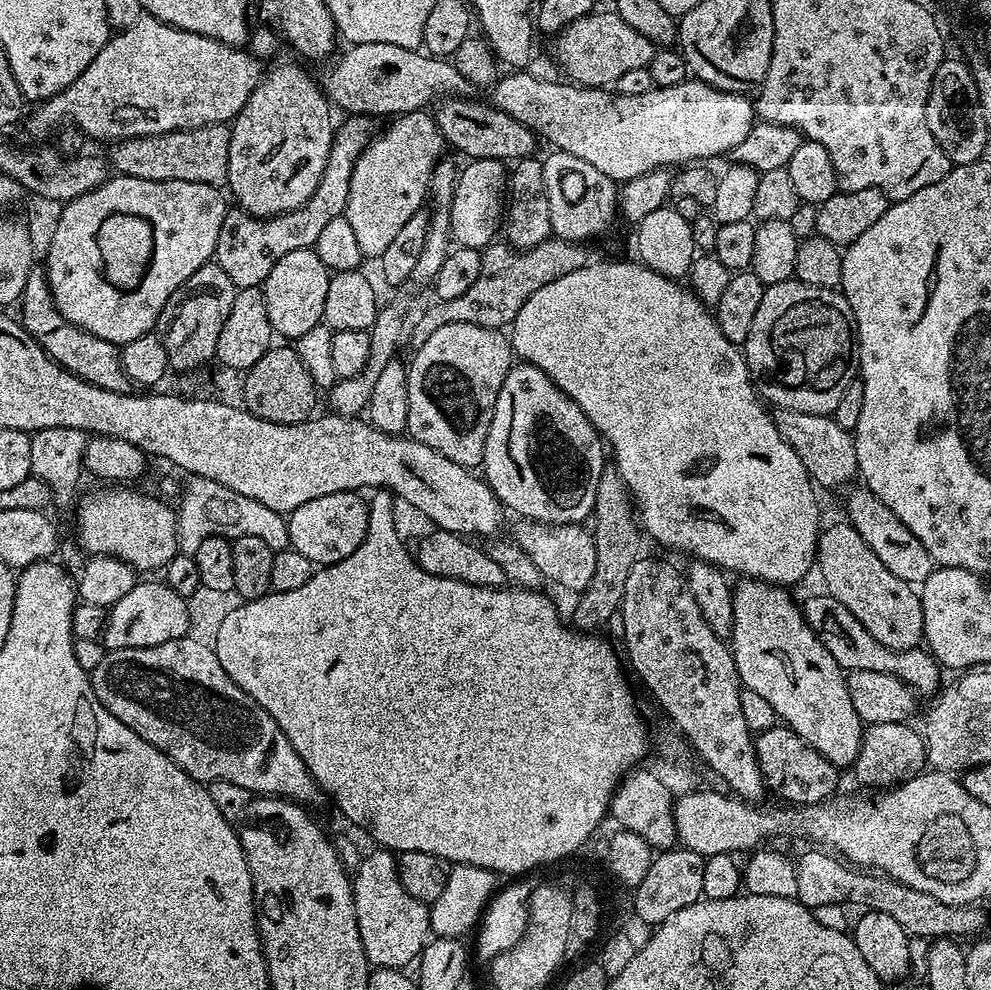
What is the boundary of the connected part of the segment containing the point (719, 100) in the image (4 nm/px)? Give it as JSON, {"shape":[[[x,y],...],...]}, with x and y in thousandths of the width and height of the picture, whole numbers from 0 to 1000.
{"shape":[[[517,71],[506,76],[494,90],[495,104],[515,115],[515,119],[527,123],[527,127],[541,134],[546,142],[554,141],[558,151],[579,156],[579,160],[587,160],[587,164],[595,164],[595,168],[607,172],[607,176],[623,184],[644,180],[661,170],[677,171],[678,166],[694,168],[699,164],[714,164],[717,158],[727,158],[730,154],[731,157],[738,155],[739,149],[757,135],[761,124],[761,105],[754,96],[731,93],[701,79],[689,81],[684,87],[660,87],[652,95],[628,97],[613,88],[591,89],[576,83],[560,85],[557,81],[544,89],[544,79],[535,74],[533,71]]]}

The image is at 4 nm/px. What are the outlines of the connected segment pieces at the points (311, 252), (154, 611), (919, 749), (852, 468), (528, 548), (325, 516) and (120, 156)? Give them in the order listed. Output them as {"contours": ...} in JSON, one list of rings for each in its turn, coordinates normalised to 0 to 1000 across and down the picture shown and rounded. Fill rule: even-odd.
{"contours":[[[[318,249],[305,253],[293,253],[293,257],[285,257],[281,265],[276,265],[276,273],[266,282],[264,294],[268,301],[268,317],[272,317],[272,329],[280,340],[288,339],[288,344],[298,345],[309,333],[317,333],[317,329],[325,326],[329,309],[329,289],[332,281],[331,270],[321,261]]],[[[157,584],[142,585],[131,596],[131,600],[119,604],[119,608],[109,615],[109,627],[105,633],[103,649],[106,656],[146,655],[159,653],[190,641],[190,607],[187,603],[176,600],[172,592]]],[[[914,729],[875,732],[868,751],[867,764],[849,781],[845,801],[861,803],[869,797],[868,794],[884,796],[880,798],[892,798],[927,783],[935,771],[932,744],[925,736],[923,738],[918,733],[920,732]]],[[[792,412],[782,417],[781,423],[791,445],[801,455],[801,459],[805,459],[805,463],[809,463],[809,471],[813,471],[816,481],[828,494],[848,493],[860,484],[865,484],[861,437],[850,434],[850,430],[846,430],[846,426],[842,426],[839,420],[813,418]]],[[[542,525],[524,526],[519,540],[520,548],[547,576],[554,591],[562,590],[573,598],[588,599],[599,584],[599,560],[601,553],[597,538],[583,529],[548,529]]],[[[342,497],[314,507],[292,518],[292,551],[308,561],[317,572],[327,573],[352,563],[368,545],[372,519],[370,506],[362,498]]],[[[209,125],[158,137],[140,137],[119,141],[107,154],[107,161],[120,177],[148,182],[179,182],[226,188],[232,168],[232,135],[230,125]]]]}

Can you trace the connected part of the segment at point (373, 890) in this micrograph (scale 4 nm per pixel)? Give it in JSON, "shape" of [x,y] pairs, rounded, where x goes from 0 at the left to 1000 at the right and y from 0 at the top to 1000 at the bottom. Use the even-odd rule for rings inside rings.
{"shape":[[[392,859],[378,860],[358,874],[357,884],[354,886],[361,943],[365,960],[376,979],[408,980],[413,977],[411,974],[415,970],[417,973],[423,967],[428,955],[434,949],[434,917],[422,907],[410,903],[410,895],[406,895],[402,887],[400,865]]]}

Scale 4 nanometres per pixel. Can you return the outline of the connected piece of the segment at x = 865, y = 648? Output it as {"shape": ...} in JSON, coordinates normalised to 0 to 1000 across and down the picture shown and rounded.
{"shape":[[[835,600],[819,602],[815,607],[810,607],[809,617],[812,628],[821,636],[821,640],[829,648],[829,653],[834,653],[834,657],[838,657],[838,661],[842,661],[842,665],[848,670],[849,675],[862,678],[890,678],[905,683],[910,690],[916,692],[922,700],[929,704],[932,702],[940,705],[950,698],[950,672],[946,671],[943,663],[931,654],[904,658],[890,653],[889,648],[886,648],[870,632],[870,629],[866,628],[866,624],[862,620],[858,620],[858,617],[850,612],[849,608]]]}

